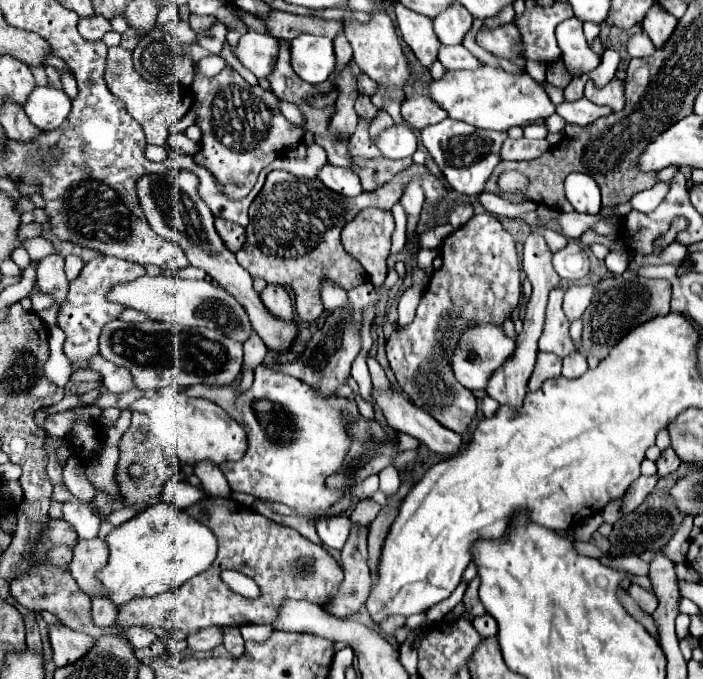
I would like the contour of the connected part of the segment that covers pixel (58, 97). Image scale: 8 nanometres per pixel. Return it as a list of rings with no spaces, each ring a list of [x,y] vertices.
[[[36,86],[24,104],[24,112],[36,128],[52,130],[60,126],[68,116],[70,98],[64,90],[52,86]]]

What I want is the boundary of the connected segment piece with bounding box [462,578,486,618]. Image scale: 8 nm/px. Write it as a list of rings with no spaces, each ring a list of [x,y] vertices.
[[[474,578],[474,580],[468,584],[468,588],[466,588],[466,592],[464,592],[464,600],[462,600],[462,602],[464,602],[464,608],[466,608],[466,614],[470,614],[472,618],[486,614],[484,606],[482,606],[480,600],[478,600],[478,584],[480,584],[480,580]]]

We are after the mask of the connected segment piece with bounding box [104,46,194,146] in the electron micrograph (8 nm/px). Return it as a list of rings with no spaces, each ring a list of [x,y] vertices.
[[[120,46],[108,48],[104,80],[110,88],[110,92],[120,102],[124,102],[128,114],[142,126],[148,144],[154,144],[154,146],[166,146],[168,136],[170,136],[170,126],[176,120],[180,120],[194,104],[194,92],[190,88],[182,86],[182,90],[180,90],[178,86],[162,86],[162,84],[146,82],[132,66],[132,52],[124,50]]]

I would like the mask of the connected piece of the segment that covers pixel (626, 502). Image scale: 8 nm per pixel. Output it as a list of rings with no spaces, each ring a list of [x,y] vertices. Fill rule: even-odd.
[[[640,476],[640,480],[636,480],[628,492],[622,496],[622,506],[620,506],[620,514],[630,514],[636,506],[640,506],[644,502],[644,498],[652,492],[652,488],[656,486],[658,476]]]

